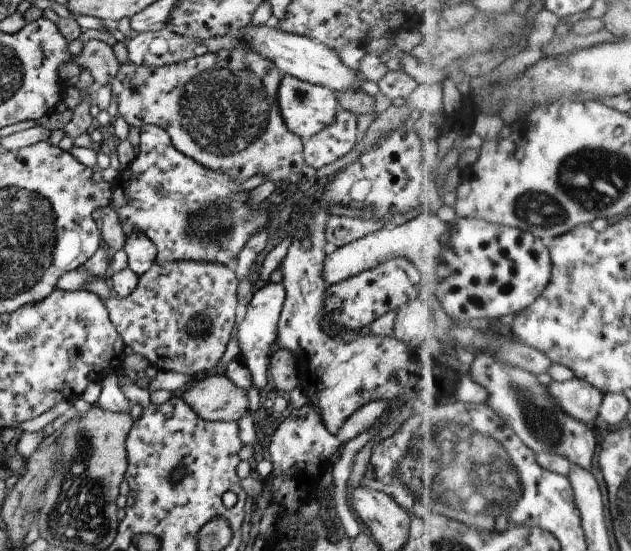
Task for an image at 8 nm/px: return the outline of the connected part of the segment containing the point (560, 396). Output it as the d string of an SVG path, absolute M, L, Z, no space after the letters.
M578 377L565 382L552 381L548 387L564 411L589 424L598 417L602 402L605 401L601 389Z

